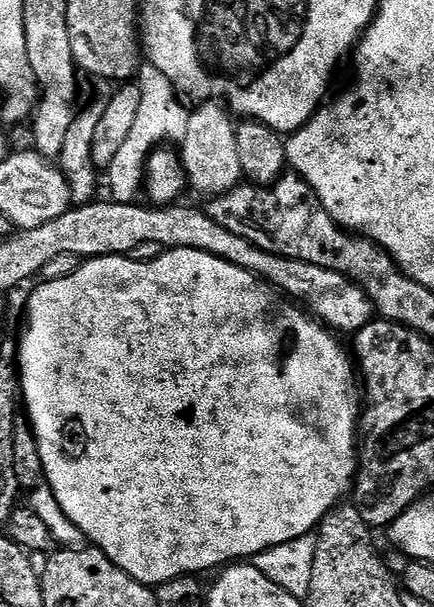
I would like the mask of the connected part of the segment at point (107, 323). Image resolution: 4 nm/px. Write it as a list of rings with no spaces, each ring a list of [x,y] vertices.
[[[168,249],[152,261],[135,261],[129,255],[122,257],[92,257],[84,260],[73,275],[65,275],[65,279],[43,281],[35,289],[35,294],[27,301],[27,330],[23,333],[23,342],[17,345],[17,368],[21,386],[21,401],[25,412],[31,419],[31,426],[37,439],[37,447],[41,447],[41,463],[45,484],[53,491],[57,503],[61,503],[61,511],[77,523],[84,538],[94,548],[100,549],[104,555],[121,571],[125,571],[133,579],[143,585],[154,587],[169,579],[186,577],[188,575],[203,575],[206,569],[218,570],[228,563],[239,563],[244,559],[253,559],[261,551],[277,547],[281,543],[289,543],[298,537],[306,537],[312,531],[318,530],[320,521],[326,513],[331,512],[343,497],[352,492],[353,482],[357,476],[357,430],[361,420],[361,389],[358,384],[351,385],[353,377],[353,361],[343,350],[343,345],[332,330],[315,320],[310,313],[304,311],[296,302],[283,296],[279,290],[254,277],[249,271],[229,263],[225,259],[217,259],[217,255],[209,255],[196,249]]]

